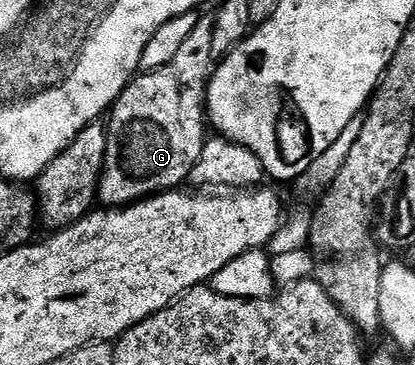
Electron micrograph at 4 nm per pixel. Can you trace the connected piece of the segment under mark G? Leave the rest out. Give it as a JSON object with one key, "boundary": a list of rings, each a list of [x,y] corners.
{"boundary":[[[199,16],[192,35],[188,35],[187,41],[180,47],[180,55],[176,55],[176,59],[172,59],[172,63],[168,63],[162,69],[157,69],[151,73],[138,73],[127,85],[126,90],[118,96],[118,100],[112,106],[112,114],[110,121],[108,120],[108,147],[106,148],[106,158],[104,159],[104,167],[102,168],[102,178],[98,180],[98,201],[106,207],[121,207],[124,205],[133,205],[136,201],[144,201],[147,197],[152,197],[156,193],[165,193],[174,191],[179,188],[178,185],[183,180],[189,178],[192,167],[196,167],[196,163],[202,157],[202,148],[206,146],[208,140],[208,114],[206,112],[206,86],[210,84],[210,74],[216,64],[216,60],[212,55],[212,35],[215,18],[213,16]]]}

